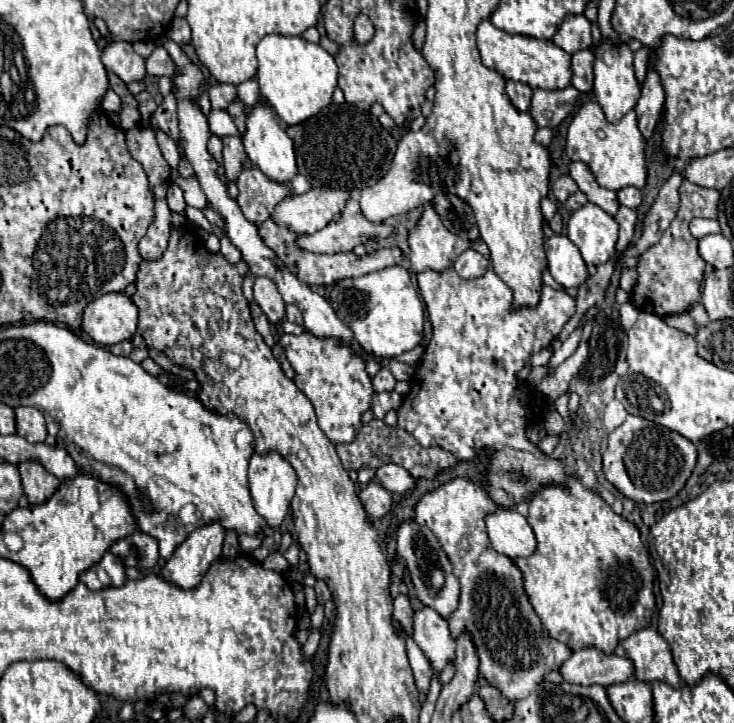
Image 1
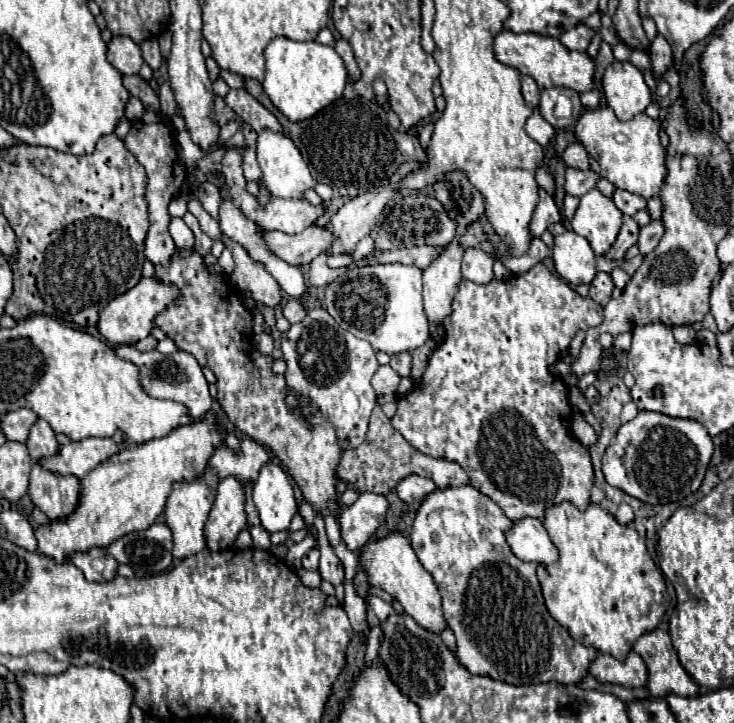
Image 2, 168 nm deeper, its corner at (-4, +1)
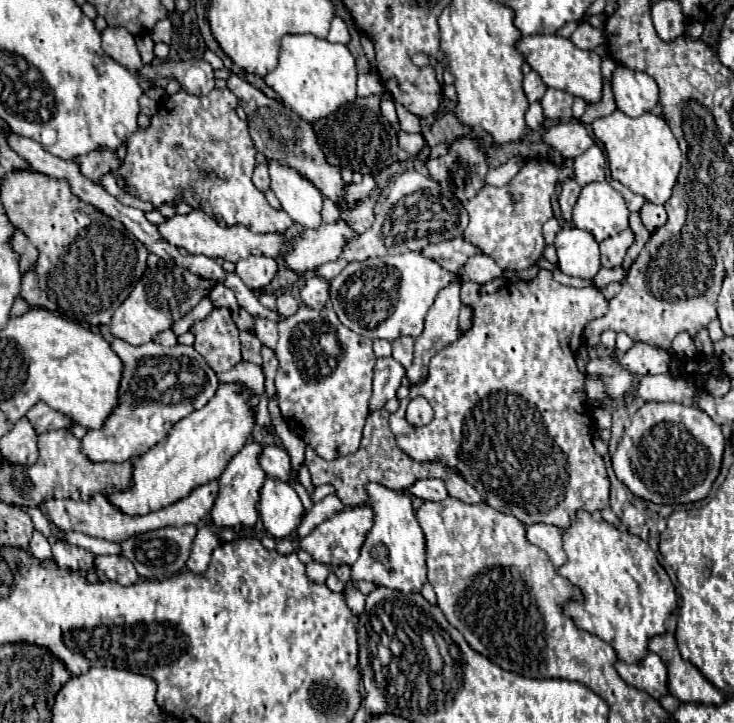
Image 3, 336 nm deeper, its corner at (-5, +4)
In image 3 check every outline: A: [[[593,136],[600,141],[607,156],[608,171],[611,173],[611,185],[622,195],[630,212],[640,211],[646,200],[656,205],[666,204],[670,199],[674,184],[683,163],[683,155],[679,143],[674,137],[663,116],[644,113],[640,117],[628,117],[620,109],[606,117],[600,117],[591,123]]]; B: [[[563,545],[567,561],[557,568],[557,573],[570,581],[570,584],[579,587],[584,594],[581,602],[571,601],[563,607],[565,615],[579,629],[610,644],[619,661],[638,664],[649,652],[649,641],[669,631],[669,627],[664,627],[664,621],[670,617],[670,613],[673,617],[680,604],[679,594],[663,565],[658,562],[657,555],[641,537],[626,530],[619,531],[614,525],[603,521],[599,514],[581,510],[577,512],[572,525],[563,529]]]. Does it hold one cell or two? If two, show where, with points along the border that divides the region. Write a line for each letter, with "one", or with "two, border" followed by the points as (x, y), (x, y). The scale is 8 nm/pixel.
A: two, border (612, 179), (618, 180), (647, 199)
B: one

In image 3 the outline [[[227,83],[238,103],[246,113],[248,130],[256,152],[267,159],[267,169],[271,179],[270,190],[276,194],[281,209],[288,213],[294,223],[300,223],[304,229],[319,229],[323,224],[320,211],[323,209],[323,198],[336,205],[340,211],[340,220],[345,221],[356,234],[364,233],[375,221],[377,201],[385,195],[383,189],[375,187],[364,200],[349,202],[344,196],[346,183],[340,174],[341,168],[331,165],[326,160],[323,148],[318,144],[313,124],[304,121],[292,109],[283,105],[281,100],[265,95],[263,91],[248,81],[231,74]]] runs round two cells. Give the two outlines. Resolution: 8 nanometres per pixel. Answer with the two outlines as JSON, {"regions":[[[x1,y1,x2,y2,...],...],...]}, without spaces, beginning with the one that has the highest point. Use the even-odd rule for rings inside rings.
{"regions":[[[231,74,225,82,227,83,227,89,230,89,234,96,238,98,240,107,246,113,249,134,254,142,256,152,262,153,267,162,279,161,282,165,297,170,301,177,305,177,320,191,323,198,332,201,336,205,338,211,340,211,341,221,345,221,356,234,366,232,372,226,372,222,375,221,377,201,381,196,385,195,385,191,375,187,364,200,347,201,343,197,347,185,340,174,341,168,327,162,323,148,318,144,318,138,315,136,313,124,304,121,292,109,283,105,281,100,266,96,263,91,238,77,238,75]],[[279,161,267,162,267,169,271,179,270,190,276,194,281,209,304,229,319,229,323,224,320,215,323,195,320,191,305,177,301,177,297,170]]]}

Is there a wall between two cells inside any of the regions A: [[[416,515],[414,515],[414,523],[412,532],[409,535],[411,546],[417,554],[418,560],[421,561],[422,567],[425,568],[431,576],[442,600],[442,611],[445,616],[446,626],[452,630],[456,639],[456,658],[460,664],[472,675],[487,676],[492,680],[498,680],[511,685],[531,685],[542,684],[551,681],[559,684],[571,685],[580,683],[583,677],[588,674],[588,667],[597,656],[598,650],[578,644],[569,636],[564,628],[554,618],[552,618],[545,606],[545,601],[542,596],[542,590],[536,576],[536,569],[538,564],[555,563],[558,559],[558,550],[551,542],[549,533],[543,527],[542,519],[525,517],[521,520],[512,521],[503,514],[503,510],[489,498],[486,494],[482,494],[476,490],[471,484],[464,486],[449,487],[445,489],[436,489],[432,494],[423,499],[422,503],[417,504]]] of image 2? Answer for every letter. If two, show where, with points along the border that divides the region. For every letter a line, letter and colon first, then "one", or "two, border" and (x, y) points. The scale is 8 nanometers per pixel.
A: two, border (512, 521), (503, 534), (506, 544), (523, 561), (531, 561), (537, 564)

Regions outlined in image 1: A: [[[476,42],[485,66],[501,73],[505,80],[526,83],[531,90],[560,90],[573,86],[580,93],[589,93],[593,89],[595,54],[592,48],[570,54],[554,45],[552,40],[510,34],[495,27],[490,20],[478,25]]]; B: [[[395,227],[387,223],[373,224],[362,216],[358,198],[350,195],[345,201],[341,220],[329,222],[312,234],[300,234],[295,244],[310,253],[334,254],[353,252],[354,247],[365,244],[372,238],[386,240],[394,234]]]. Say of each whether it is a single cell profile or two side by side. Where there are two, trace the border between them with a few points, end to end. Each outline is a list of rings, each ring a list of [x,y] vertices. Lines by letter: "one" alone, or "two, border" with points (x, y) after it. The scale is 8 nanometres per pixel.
A: two, border (572, 54), (571, 70), (572, 85)
B: one

